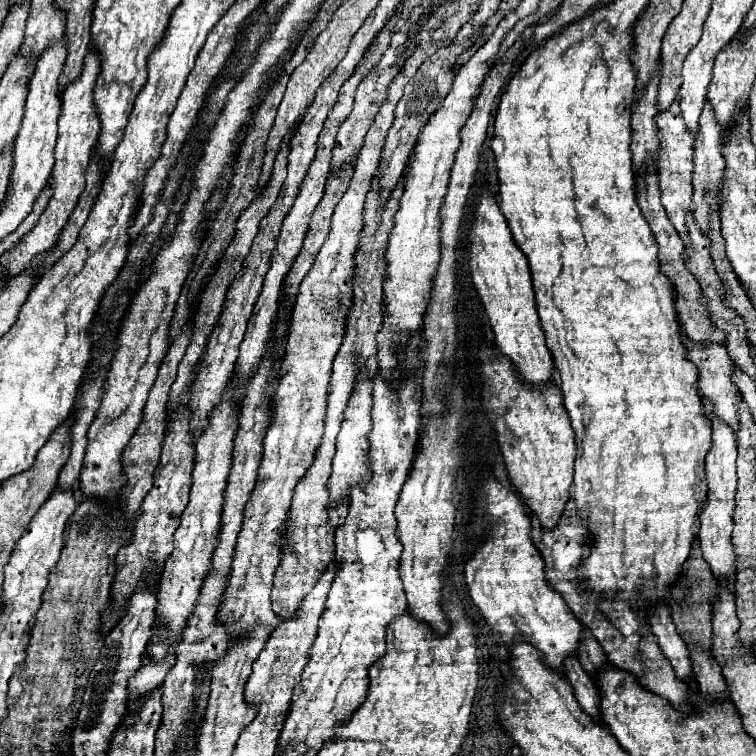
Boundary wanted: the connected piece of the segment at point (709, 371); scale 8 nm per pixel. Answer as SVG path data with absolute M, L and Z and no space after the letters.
M682 333L682 339L684 339L684 345L688 349L688 357L690 361L696 363L698 371L700 371L700 379L698 379L698 387L700 387L700 393L714 405L714 413L718 419L722 419L724 423L728 423L728 427L732 429L734 435L738 435L738 427L740 427L740 421L738 421L738 403L740 403L740 389L736 387L736 383L732 381L732 375L734 375L734 363L726 351L724 345L710 345L710 347L702 347L702 343L692 343L684 333Z

